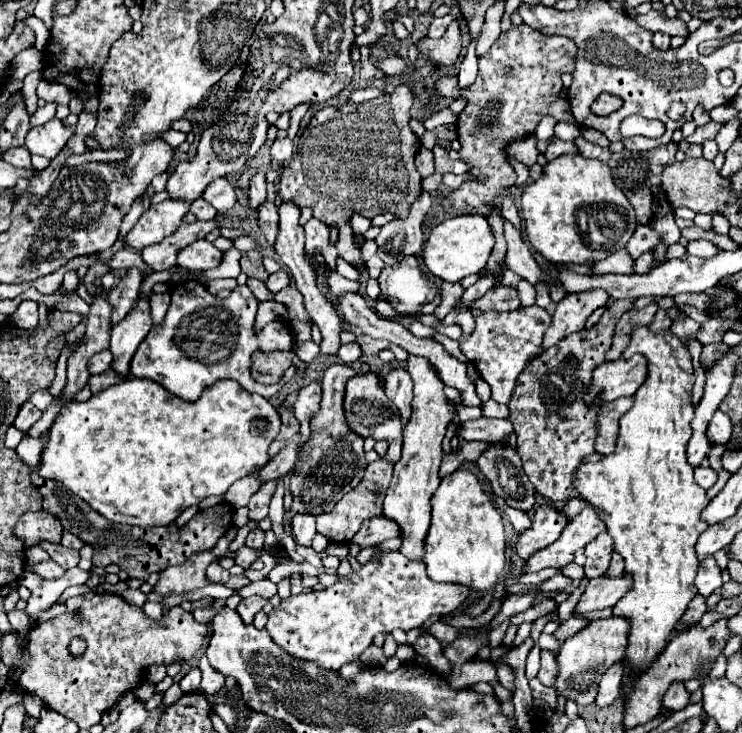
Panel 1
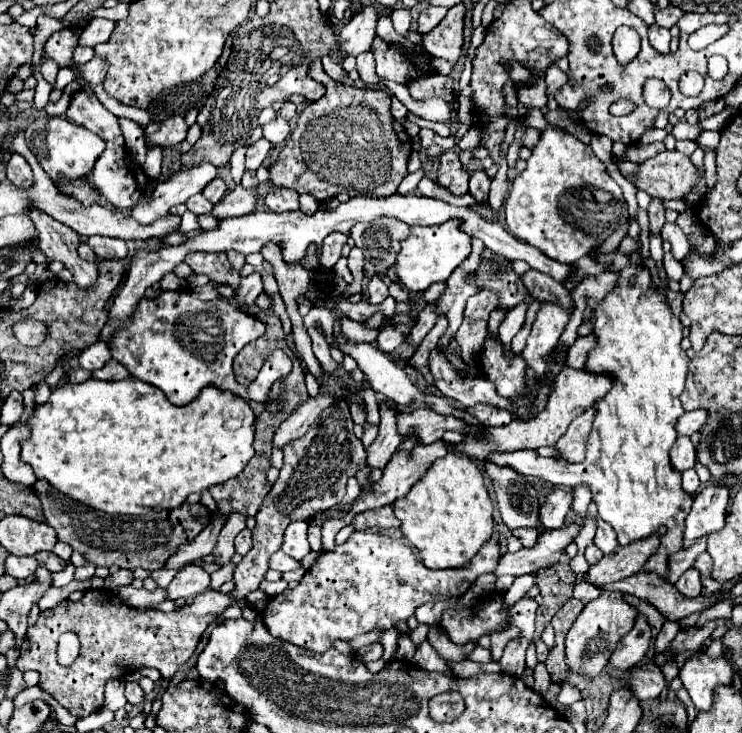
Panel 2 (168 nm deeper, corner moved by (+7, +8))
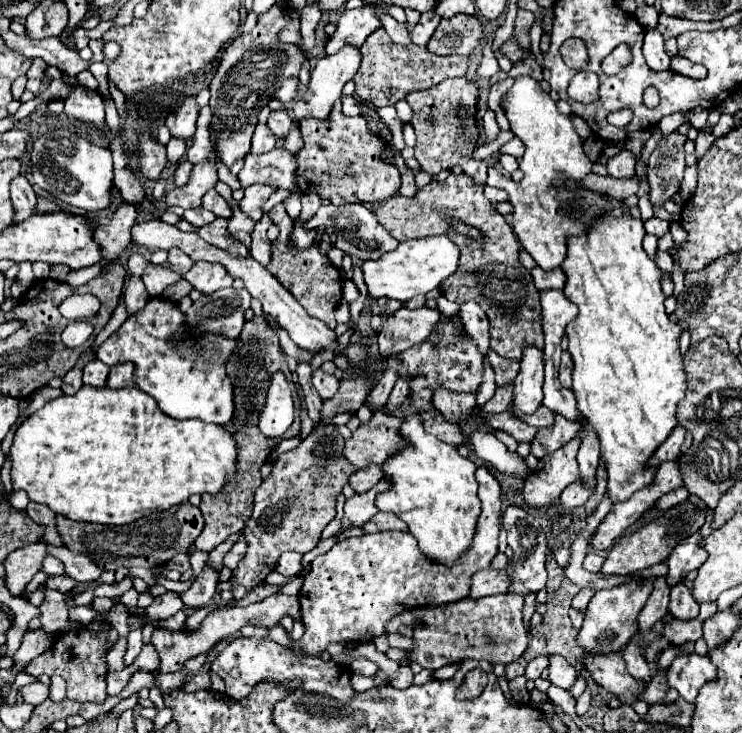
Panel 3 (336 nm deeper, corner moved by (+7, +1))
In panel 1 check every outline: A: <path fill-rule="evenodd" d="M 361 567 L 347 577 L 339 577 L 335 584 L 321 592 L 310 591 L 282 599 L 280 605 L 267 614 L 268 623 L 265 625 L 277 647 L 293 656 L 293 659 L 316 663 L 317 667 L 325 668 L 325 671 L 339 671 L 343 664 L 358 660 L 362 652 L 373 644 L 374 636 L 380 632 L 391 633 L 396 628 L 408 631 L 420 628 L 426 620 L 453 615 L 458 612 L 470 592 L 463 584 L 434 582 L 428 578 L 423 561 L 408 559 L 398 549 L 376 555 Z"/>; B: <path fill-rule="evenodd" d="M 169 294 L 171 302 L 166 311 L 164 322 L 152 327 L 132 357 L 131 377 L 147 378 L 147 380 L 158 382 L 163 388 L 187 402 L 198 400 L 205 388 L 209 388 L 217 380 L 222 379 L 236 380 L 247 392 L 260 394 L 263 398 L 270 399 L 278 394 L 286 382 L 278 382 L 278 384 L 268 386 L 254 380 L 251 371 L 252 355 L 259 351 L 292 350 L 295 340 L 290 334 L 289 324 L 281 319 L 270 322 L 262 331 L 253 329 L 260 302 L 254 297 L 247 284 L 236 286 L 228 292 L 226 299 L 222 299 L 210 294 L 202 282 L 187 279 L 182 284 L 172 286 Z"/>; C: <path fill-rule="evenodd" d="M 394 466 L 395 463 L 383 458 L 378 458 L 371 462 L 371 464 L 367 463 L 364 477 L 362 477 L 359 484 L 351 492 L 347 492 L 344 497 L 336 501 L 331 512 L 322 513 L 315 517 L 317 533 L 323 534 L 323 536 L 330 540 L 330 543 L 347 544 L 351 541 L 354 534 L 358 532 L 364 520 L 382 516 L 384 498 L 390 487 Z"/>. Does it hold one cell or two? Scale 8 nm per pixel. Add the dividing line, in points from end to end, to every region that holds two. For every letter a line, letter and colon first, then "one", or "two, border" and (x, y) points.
A: one
B: one
C: one

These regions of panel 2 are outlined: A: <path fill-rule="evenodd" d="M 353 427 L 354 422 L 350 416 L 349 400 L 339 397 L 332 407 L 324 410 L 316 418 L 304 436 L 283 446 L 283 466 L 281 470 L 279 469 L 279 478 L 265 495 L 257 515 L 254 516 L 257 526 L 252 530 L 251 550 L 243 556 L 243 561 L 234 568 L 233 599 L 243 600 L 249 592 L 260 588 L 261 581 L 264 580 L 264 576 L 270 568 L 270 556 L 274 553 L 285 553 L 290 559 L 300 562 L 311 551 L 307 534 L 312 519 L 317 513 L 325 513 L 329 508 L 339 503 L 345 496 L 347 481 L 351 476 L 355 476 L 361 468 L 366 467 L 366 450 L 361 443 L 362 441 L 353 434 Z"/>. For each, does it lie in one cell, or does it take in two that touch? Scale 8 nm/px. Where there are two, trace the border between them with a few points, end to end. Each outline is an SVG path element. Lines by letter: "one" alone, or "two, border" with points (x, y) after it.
A: two, border (309, 523), (304, 520), (293, 521), (284, 530), (280, 551)

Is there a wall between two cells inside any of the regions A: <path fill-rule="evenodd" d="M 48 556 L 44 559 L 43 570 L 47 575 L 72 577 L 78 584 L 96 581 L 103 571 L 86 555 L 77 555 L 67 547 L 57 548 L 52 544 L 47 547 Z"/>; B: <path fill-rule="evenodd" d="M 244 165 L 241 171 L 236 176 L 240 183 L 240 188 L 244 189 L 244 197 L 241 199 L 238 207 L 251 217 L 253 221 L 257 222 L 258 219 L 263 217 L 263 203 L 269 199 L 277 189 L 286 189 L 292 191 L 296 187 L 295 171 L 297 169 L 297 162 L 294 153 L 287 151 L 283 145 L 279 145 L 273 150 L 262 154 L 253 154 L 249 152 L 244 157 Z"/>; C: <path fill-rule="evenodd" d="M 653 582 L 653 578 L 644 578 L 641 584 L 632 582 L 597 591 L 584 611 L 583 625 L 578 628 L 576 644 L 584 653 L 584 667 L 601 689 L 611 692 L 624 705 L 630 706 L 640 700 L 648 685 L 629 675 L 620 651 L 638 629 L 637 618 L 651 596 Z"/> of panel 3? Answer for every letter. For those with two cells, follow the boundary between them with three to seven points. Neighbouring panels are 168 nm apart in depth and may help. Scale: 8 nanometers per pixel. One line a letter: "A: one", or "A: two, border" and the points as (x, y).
A: two, border (48, 555), (52, 554), (61, 562), (65, 573)
B: two, border (244, 189), (250, 184), (257, 183), (267, 183), (276, 189)
C: two, border (619, 652), (601, 653), (584, 654)

